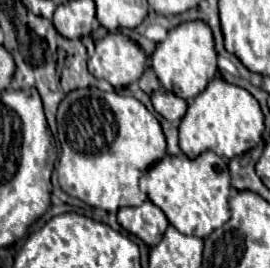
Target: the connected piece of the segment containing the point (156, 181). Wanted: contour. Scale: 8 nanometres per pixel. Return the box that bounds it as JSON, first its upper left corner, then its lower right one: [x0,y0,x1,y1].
[141,151,231,237]

